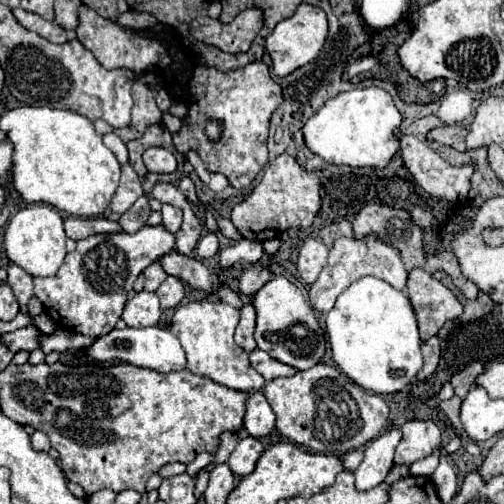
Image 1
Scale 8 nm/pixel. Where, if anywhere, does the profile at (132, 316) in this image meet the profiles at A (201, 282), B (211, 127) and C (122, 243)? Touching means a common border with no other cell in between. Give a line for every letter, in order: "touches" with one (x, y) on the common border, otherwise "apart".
A: apart
B: apart
C: touches (123, 308)

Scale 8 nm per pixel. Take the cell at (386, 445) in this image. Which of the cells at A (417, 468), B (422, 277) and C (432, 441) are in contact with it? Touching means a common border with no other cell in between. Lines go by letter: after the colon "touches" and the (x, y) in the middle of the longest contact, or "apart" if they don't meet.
A: apart
B: apart
C: touches (397, 444)

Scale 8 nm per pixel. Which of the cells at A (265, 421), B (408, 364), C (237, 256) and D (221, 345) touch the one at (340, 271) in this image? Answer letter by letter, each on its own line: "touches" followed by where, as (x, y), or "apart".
A: apart
B: touches (360, 278)
C: apart
D: apart

